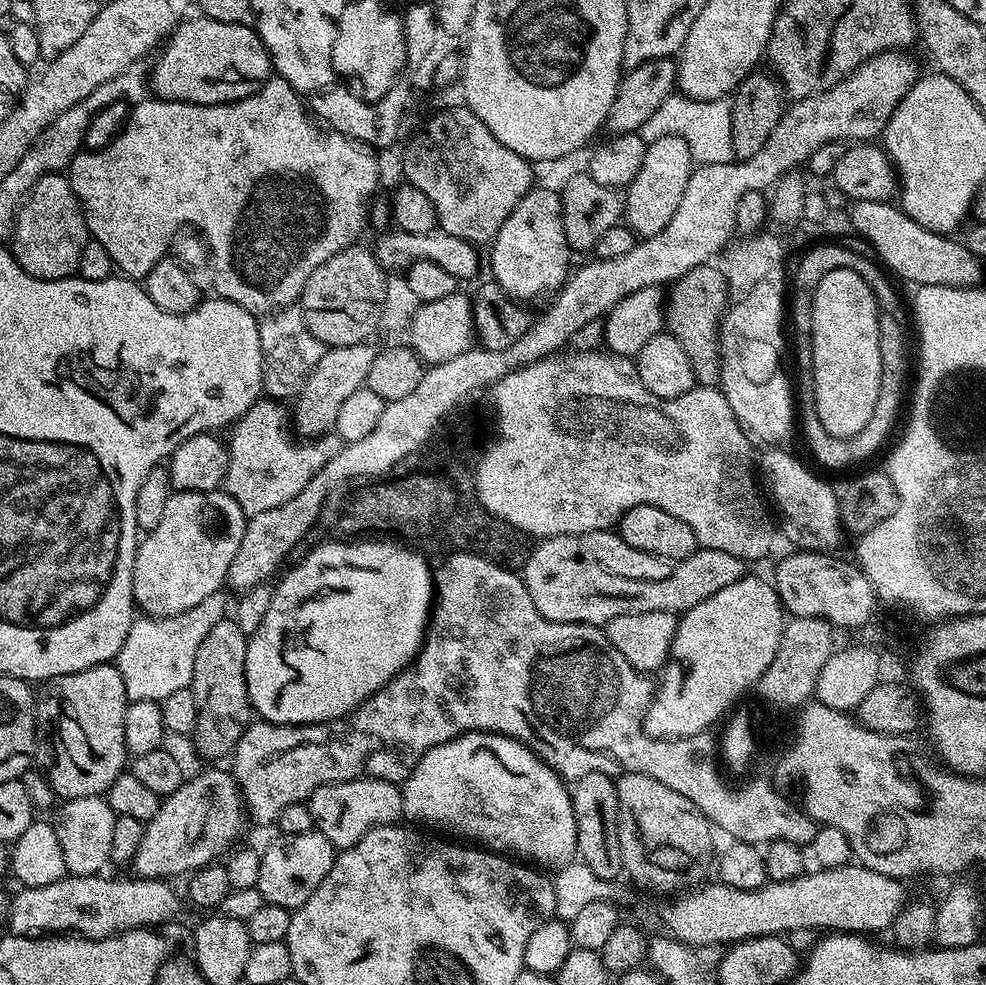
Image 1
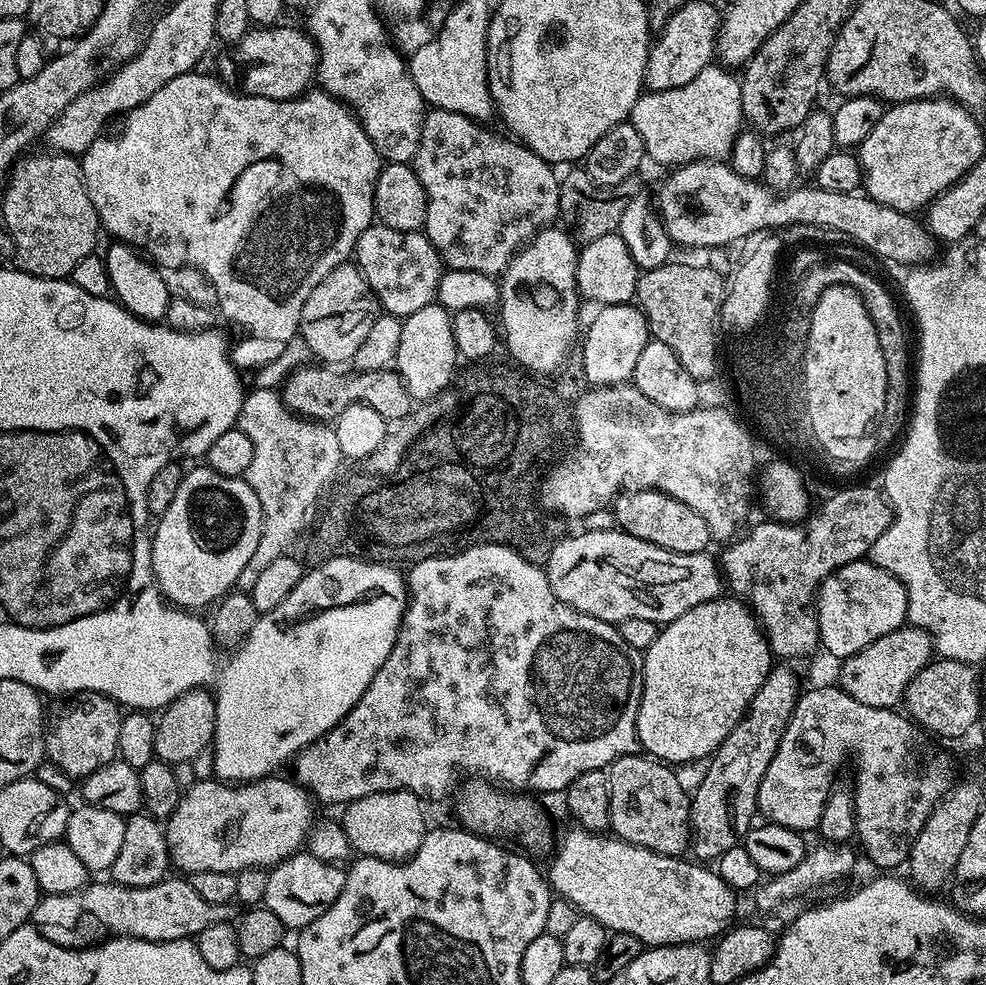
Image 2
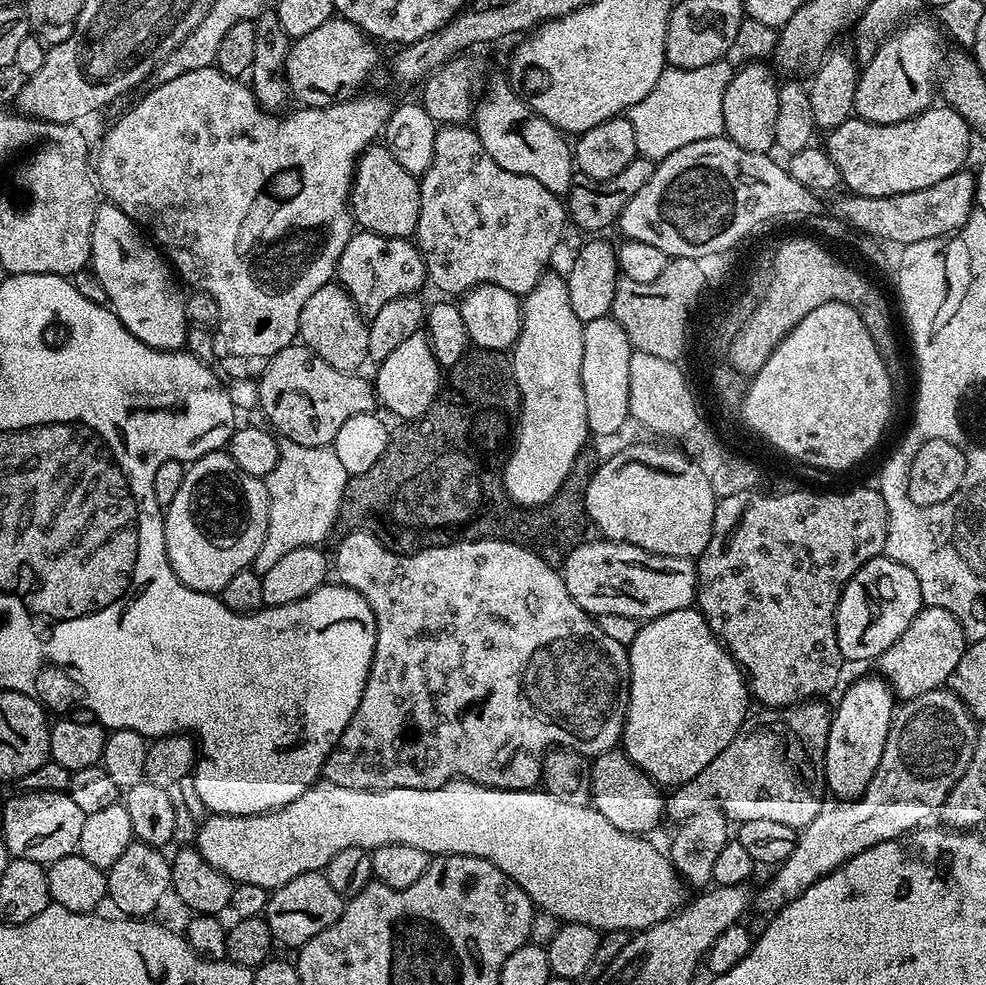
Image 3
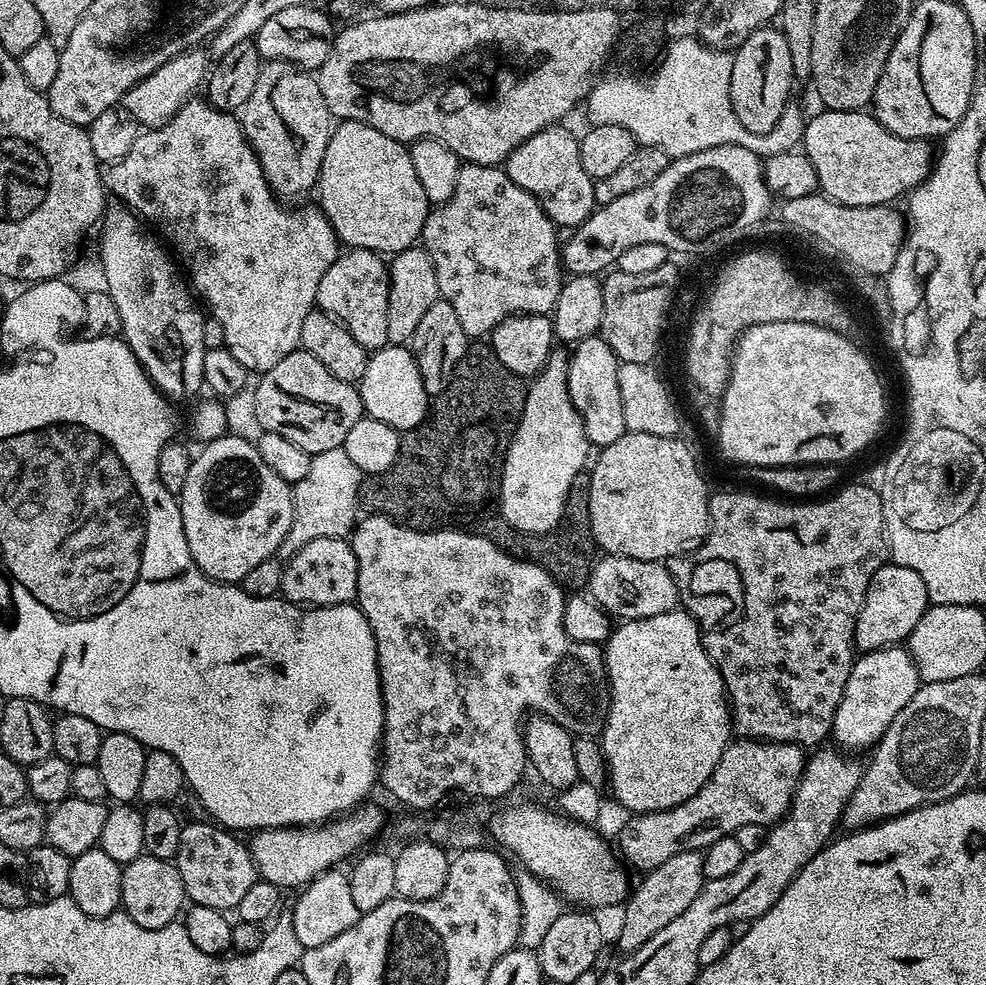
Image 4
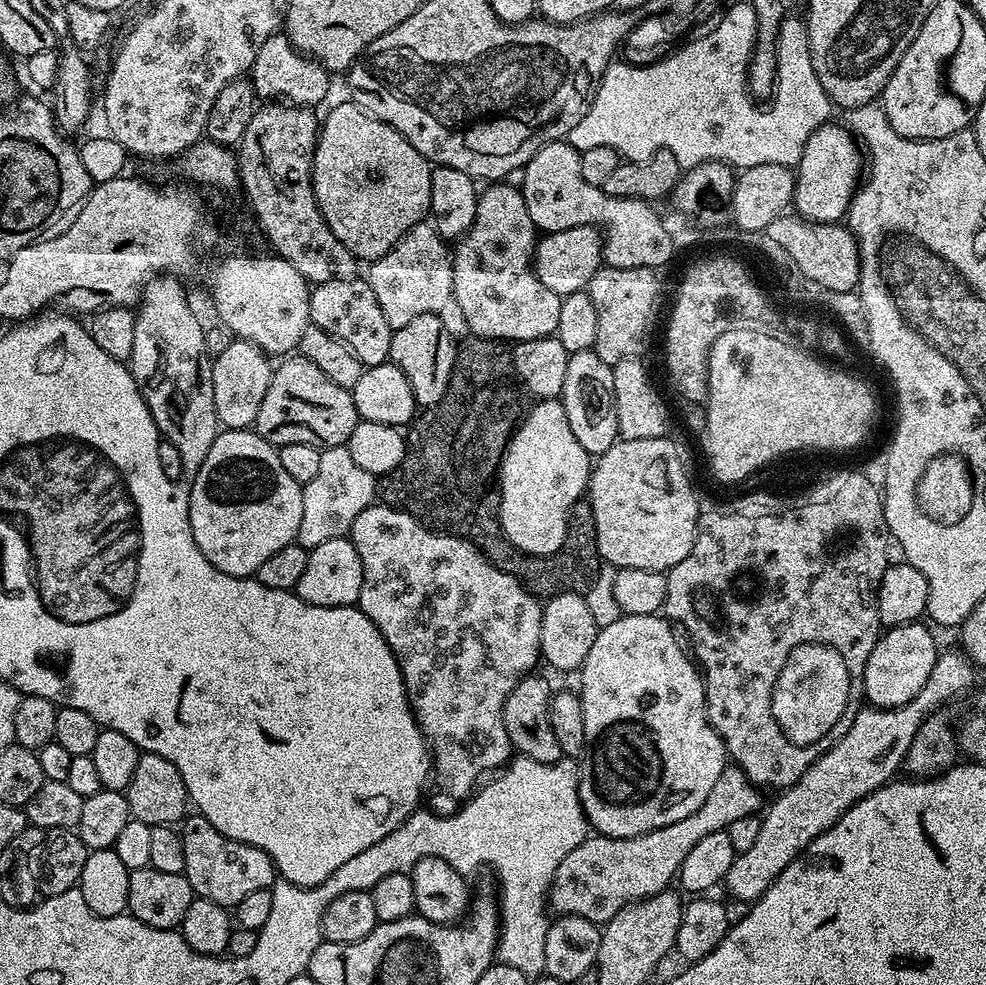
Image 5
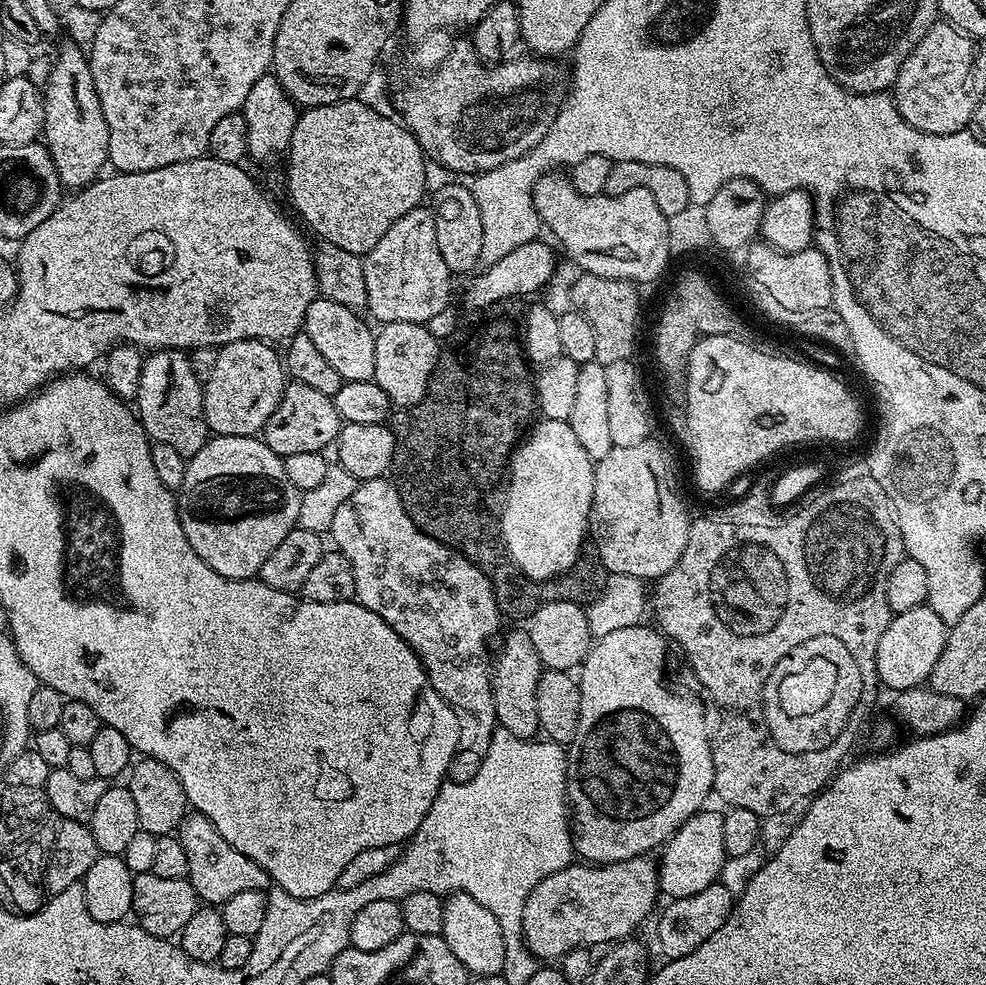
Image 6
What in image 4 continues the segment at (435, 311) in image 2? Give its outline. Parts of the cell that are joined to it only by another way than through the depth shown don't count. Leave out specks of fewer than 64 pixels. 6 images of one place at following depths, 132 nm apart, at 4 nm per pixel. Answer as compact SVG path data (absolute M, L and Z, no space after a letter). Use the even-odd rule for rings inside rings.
M388 344L376 349L368 357L366 374L362 374L358 387L365 413L401 433L418 427L429 415L430 397L422 386L422 374L418 374L418 362L412 356L411 347Z

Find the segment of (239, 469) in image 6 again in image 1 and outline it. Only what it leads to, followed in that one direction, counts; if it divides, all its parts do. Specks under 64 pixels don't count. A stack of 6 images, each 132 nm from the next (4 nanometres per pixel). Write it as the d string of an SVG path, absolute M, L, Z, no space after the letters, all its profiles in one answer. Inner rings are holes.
M173 491L158 526L147 532L136 549L132 582L135 607L145 617L178 615L221 591L248 521L242 506L229 492Z

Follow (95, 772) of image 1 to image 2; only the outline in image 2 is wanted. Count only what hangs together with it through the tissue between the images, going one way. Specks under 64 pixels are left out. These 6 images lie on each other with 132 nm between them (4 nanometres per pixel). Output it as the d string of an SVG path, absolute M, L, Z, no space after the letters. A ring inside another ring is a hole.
M80 694L68 702L53 720L51 717L47 721L46 756L66 775L83 778L98 770L98 766L117 759L118 726L122 712L116 701L99 694Z

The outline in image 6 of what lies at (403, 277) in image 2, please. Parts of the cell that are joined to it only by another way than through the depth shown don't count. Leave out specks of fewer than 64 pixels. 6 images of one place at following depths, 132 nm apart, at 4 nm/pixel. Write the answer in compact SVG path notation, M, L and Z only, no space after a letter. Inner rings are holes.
M317 298L310 302L306 310L302 331L306 334L306 338L310 338L310 342L314 342L314 347L326 357L326 362L330 362L334 370L338 370L343 380L366 382L374 380L376 332L371 326L373 327L357 309L344 306L342 302Z

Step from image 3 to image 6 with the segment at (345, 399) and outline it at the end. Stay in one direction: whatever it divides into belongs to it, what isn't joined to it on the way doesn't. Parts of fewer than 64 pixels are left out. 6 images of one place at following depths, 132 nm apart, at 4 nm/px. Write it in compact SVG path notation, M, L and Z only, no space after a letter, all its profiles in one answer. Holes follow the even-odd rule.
M292 382L285 387L274 414L270 414L262 439L264 444L270 446L270 450L274 450L274 454L281 458L290 454L303 454L306 450L324 452L327 444L328 447L335 445L341 427L342 421L333 397L313 390L311 386Z

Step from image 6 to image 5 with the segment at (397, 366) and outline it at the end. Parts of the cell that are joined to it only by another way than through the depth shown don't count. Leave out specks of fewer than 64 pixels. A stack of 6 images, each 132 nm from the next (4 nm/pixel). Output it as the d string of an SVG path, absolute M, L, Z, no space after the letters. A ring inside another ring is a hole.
M422 314L408 325L395 329L390 338L389 361L406 374L410 390L414 390L414 398L421 409L432 408L442 402L454 370L458 340L444 325L444 318L440 314Z

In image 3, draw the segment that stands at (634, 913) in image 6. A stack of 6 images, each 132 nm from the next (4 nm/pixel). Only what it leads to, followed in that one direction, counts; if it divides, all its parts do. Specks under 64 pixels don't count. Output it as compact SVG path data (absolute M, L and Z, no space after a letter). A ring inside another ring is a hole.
M805 702L803 704L796 704L793 708L782 708L779 710L760 710L760 713L749 715L748 719L744 721L744 725L740 727L738 730L738 734L734 734L734 738L730 742L730 746L726 746L726 750L722 750L722 754L718 754L718 758L714 758L714 762L710 762L710 766L706 766L706 770L702 770L702 774L698 774L695 776L690 782L686 782L685 784L679 785L675 789L676 792L673 796L669 795L666 800L666 816L670 821L676 820L675 822L683 822L691 818L694 814L698 814L704 808L709 806L715 806L719 811L723 812L725 816L728 817L729 821L739 822L740 824L745 824L746 822L779 822L782 826L790 826L791 828L795 828L797 830L803 830L806 825L810 822L814 822L814 818L817 814L819 814L820 809L822 807L822 801L820 801L820 788L822 792L822 785L824 784L824 755L826 754L826 738L830 734L830 722L832 721L832 712L830 711L829 705L828 708L824 705L824 702Z

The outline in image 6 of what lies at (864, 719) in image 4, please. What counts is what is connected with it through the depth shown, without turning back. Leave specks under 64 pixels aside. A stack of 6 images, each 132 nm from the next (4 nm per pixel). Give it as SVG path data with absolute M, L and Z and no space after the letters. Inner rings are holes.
M927 604L914 607L912 610L897 612L886 626L886 634L878 641L876 655L876 678L881 685L892 688L893 693L907 688L919 688L934 670L934 662L938 662L942 654L942 646L946 646L949 625L938 618Z

